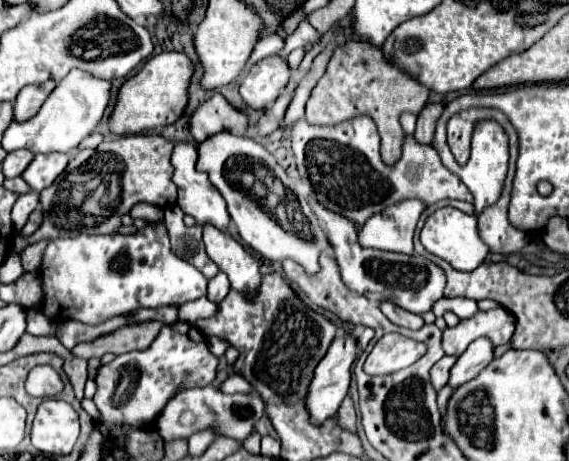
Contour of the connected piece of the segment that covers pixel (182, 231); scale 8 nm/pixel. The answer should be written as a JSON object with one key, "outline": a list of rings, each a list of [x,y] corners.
{"outline":[[[177,205],[165,207],[165,225],[171,237],[173,253],[193,267],[197,267],[207,279],[215,277],[219,273],[219,267],[213,265],[213,261],[205,253],[205,245],[201,239],[201,225],[187,227],[183,223],[183,211]]]}

